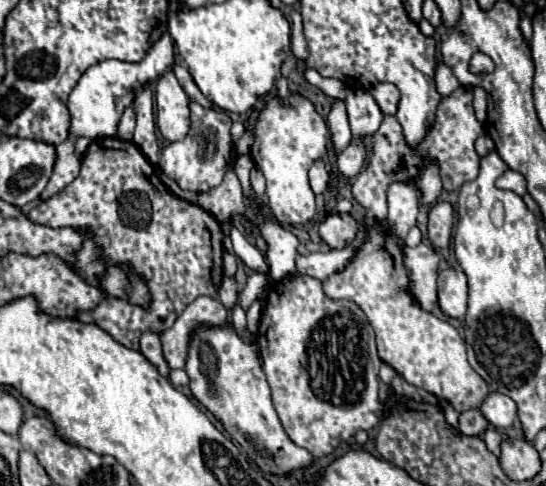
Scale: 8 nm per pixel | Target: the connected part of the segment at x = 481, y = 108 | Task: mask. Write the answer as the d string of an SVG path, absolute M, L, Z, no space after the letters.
M474 88L474 112L478 122L486 120L486 92L482 88Z

